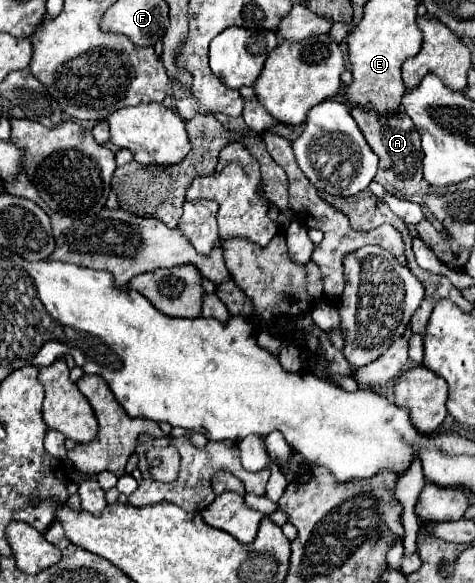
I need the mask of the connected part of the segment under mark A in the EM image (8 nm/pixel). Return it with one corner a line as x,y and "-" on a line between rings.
352,111
354,121
358,123
360,131
364,133
364,139
368,141
370,149
380,157
378,173
374,181
378,181
388,193
412,201
422,203
422,197
428,193
440,193
440,189
430,187
422,177
422,147
420,147
420,135
412,123
412,119
406,113
398,115
378,115
374,111

